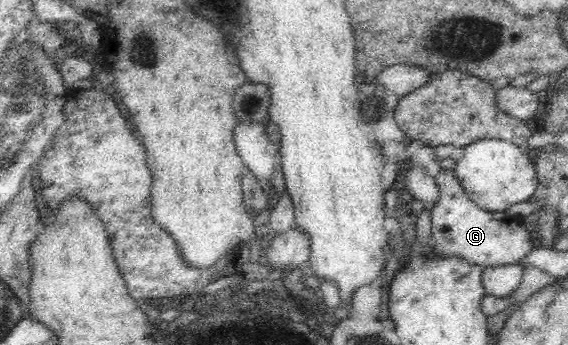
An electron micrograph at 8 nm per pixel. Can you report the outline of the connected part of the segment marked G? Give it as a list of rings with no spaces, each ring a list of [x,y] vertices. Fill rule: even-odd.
[[[441,170],[436,178],[439,188],[438,200],[430,211],[431,218],[431,252],[443,257],[457,257],[465,259],[479,267],[501,266],[515,264],[532,249],[529,241],[529,231],[521,225],[520,217],[512,217],[506,211],[487,211],[479,208],[467,196],[463,187],[457,181],[453,170]]]

